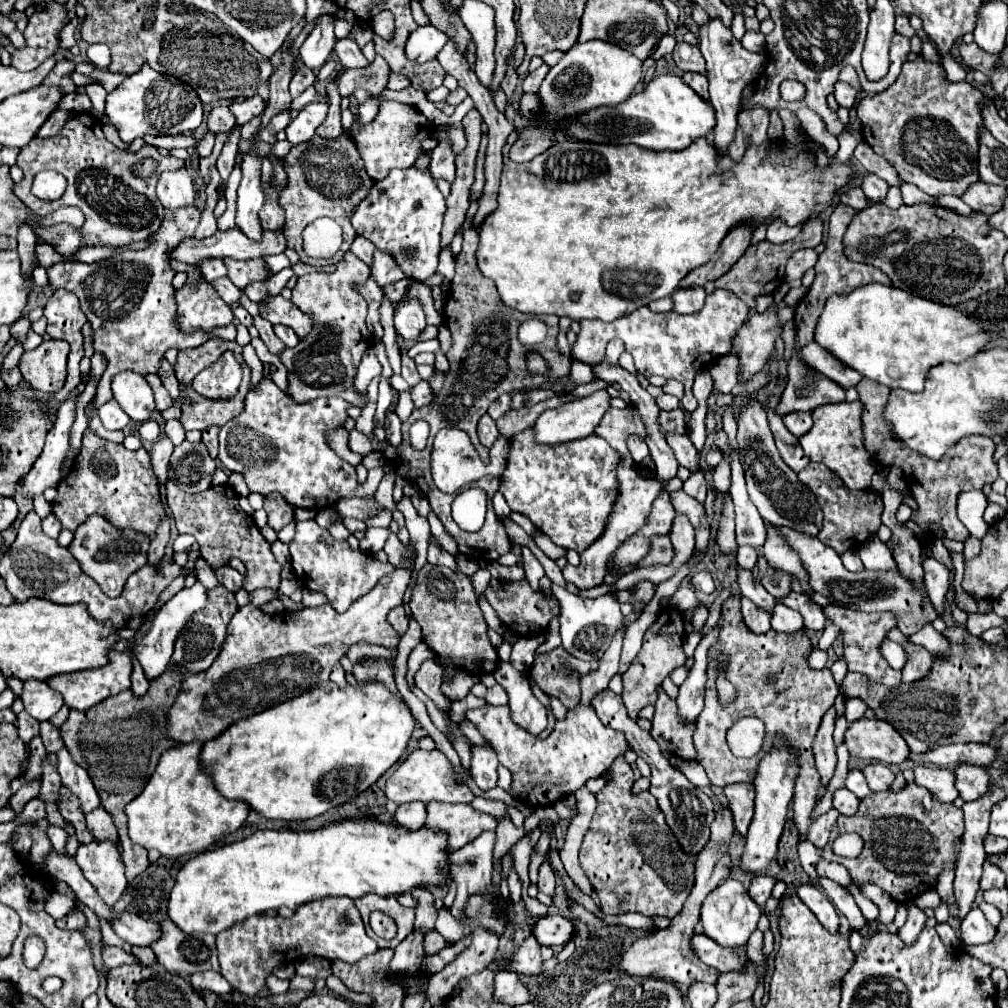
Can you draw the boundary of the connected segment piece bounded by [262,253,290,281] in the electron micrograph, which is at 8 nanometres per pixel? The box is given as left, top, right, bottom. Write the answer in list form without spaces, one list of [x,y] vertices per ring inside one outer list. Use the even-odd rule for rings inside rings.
[[[280,253],[280,255],[266,255],[266,257],[262,257],[262,259],[264,259],[266,269],[268,269],[268,277],[266,277],[266,281],[268,281],[272,275],[276,275],[280,269],[290,267],[290,261],[288,261],[288,257],[286,257],[284,253]]]

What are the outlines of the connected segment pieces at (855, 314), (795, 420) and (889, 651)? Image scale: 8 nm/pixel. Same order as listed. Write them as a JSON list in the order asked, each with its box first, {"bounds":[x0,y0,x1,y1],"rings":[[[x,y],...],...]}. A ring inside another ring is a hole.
[{"bounds":[814,283,988,393],"rings":[[[870,283],[848,295],[828,297],[816,323],[814,341],[862,377],[890,389],[918,393],[924,389],[924,377],[930,367],[944,361],[962,363],[988,343],[988,335],[956,307],[932,303],[896,287]]]},{"bounds":[784,411,812,437],"rings":[[[794,411],[790,415],[784,415],[784,425],[788,427],[790,433],[794,433],[796,437],[802,437],[804,433],[810,431],[812,427],[812,413],[802,413],[802,411]]]},{"bounds":[880,639,906,669],"rings":[[[886,639],[886,641],[880,645],[880,649],[882,649],[884,659],[890,663],[890,667],[902,669],[902,665],[906,665],[906,651],[902,649],[902,645]]]}]

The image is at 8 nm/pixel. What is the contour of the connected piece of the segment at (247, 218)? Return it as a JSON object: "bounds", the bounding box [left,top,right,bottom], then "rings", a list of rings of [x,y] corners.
{"bounds":[236,153,264,241],"rings":[[[246,153],[242,161],[242,183],[238,187],[238,211],[236,225],[252,241],[262,239],[262,225],[258,211],[264,205],[264,193],[260,189],[260,159],[254,153]]]}

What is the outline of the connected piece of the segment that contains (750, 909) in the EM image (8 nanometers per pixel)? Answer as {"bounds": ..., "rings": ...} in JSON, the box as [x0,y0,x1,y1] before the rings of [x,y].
{"bounds":[702,879,762,945],"rings":[[[726,879],[722,885],[718,885],[714,891],[710,891],[710,895],[706,897],[706,901],[702,903],[702,925],[704,925],[704,933],[714,939],[718,945],[746,945],[748,937],[754,933],[754,929],[758,927],[758,919],[762,915],[762,909],[750,899],[746,887],[736,881],[736,879]]]}

